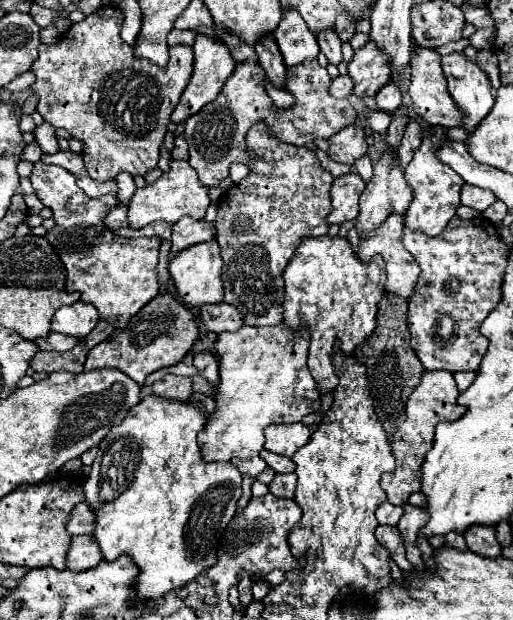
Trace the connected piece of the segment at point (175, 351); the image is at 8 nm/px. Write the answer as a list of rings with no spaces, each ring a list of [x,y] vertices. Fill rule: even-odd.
[[[159,293],[151,299],[135,317],[131,317],[125,329],[115,331],[107,341],[95,345],[85,361],[85,371],[115,367],[127,373],[139,385],[145,383],[145,377],[157,369],[177,365],[193,347],[199,337],[199,325],[195,315],[179,303],[171,293]]]

